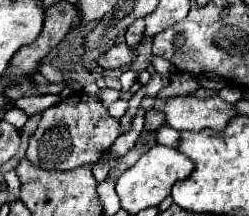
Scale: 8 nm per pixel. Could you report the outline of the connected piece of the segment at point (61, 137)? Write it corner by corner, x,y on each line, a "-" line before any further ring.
78,93
64,99
42,113
36,133
30,137
26,159
38,169
46,171
68,171
80,165
94,165
100,153
110,147
120,135
118,119
114,119
98,97

